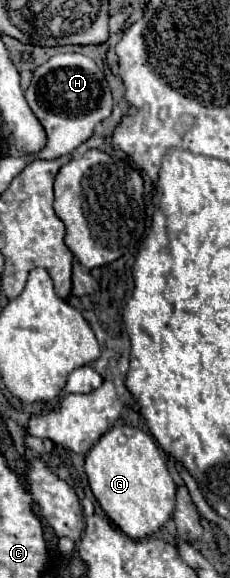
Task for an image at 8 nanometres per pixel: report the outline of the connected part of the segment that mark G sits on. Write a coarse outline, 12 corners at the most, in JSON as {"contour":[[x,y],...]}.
{"contour":[[109,429],[85,473],[133,539],[161,529],[177,485],[155,439]]}

